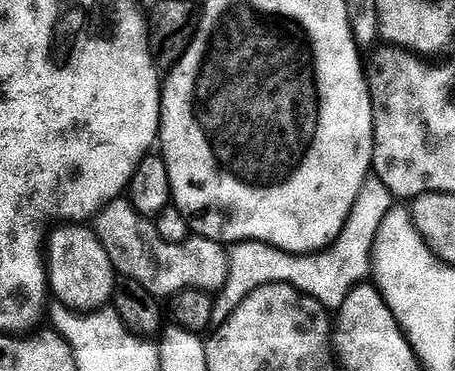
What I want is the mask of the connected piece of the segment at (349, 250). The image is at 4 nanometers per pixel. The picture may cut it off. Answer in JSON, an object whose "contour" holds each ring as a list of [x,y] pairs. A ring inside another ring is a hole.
{"contour":[[[378,180],[364,181],[343,231],[331,245],[309,254],[290,254],[264,242],[237,242],[228,249],[229,270],[222,290],[218,291],[213,302],[216,319],[228,318],[259,286],[285,284],[297,288],[310,298],[316,298],[324,308],[338,308],[349,296],[349,292],[364,281],[369,274],[369,255],[373,250],[375,234],[387,211],[392,209],[393,196]]]}

